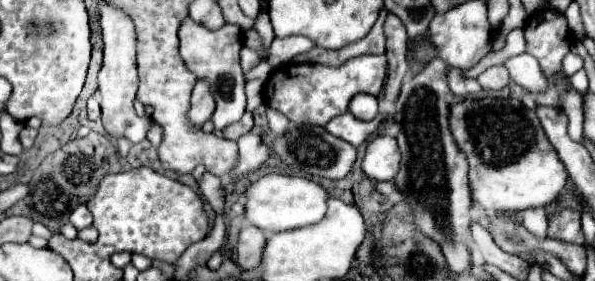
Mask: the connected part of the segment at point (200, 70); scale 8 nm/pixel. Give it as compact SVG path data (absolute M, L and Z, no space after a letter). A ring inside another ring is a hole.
M189 16L179 26L179 50L187 68L197 76L197 80L209 82L211 94L215 98L215 112L211 116L215 128L225 128L231 122L237 122L245 112L245 76L239 64L239 50L243 48L241 34L243 30L235 24L225 24L221 30L207 30L205 26L193 22Z

